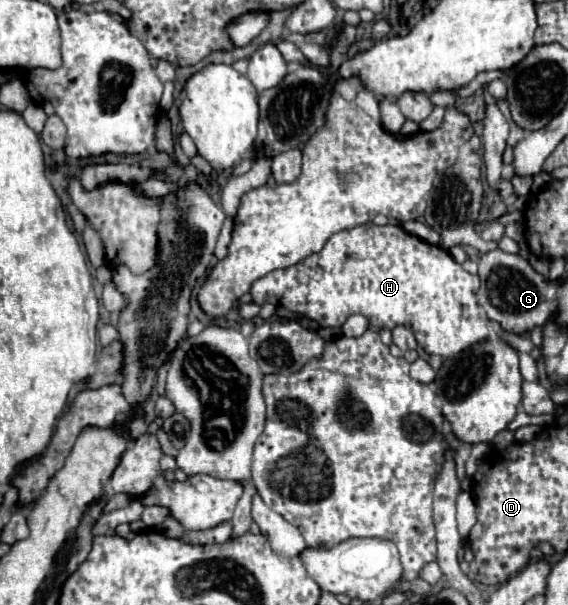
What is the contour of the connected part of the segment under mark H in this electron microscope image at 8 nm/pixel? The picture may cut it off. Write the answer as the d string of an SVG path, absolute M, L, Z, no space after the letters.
M364 223L354 229L334 233L320 253L314 253L288 269L278 269L258 279L250 293L252 301L258 305L274 303L294 313L302 313L324 327L340 327L350 315L358 313L364 315L370 321L370 327L376 331L404 325L414 331L418 345L428 355L456 357L472 345L488 339L488 319L476 303L478 283L478 275L464 271L462 265L438 245L430 245L416 235L408 235L400 225L380 227L374 223Z

